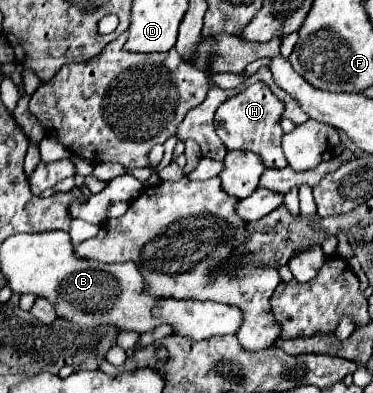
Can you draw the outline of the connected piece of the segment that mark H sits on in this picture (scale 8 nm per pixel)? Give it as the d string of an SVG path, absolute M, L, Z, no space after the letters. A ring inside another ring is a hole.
M256 82L238 96L226 100L216 110L216 120L214 120L216 134L222 138L228 150L250 150L262 158L262 164L266 168L284 168L288 166L280 146L284 132L278 124L282 110L284 104L270 92L270 88L264 82Z

